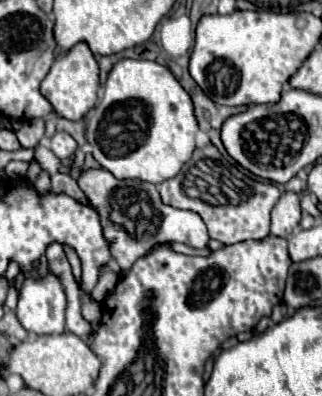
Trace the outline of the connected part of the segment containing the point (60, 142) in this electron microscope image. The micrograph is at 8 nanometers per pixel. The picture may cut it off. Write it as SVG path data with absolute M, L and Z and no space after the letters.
M58 132L58 134L54 134L52 140L50 140L50 150L52 150L60 160L64 160L64 158L70 158L70 156L74 154L76 142L74 142L74 138L70 138L70 134Z

